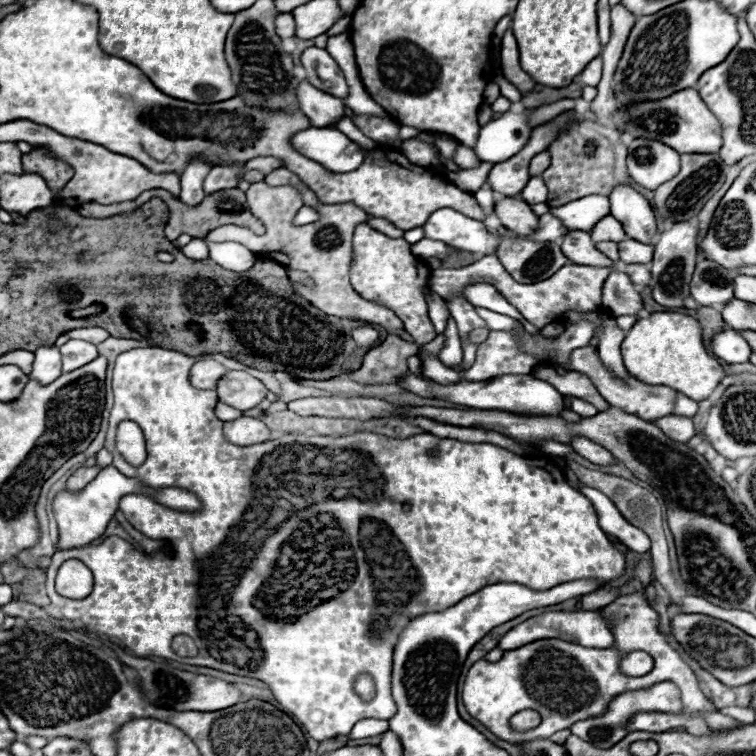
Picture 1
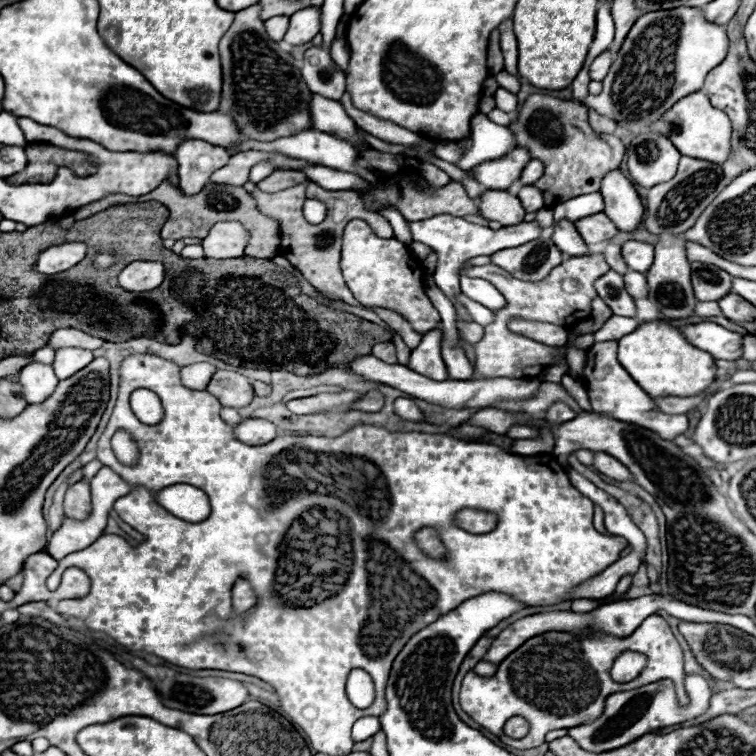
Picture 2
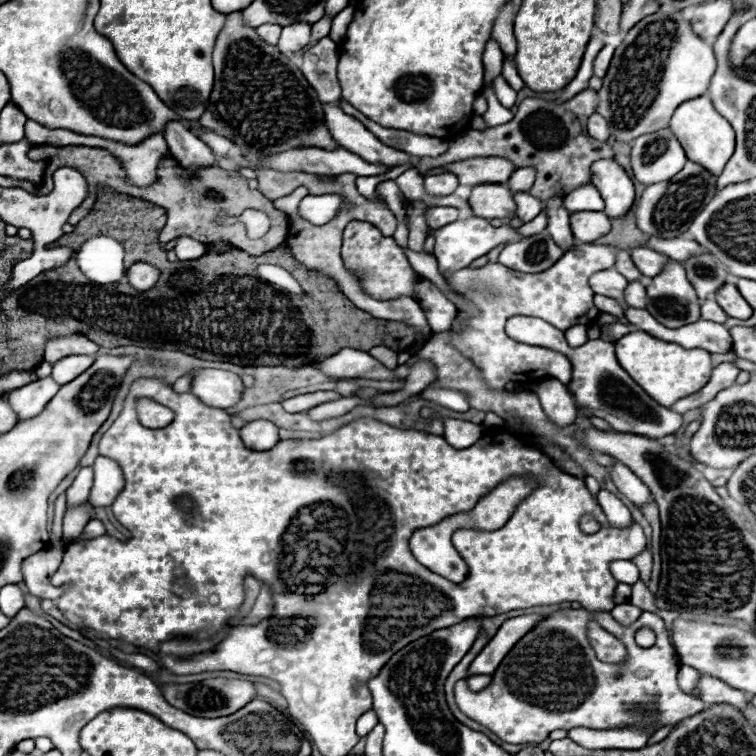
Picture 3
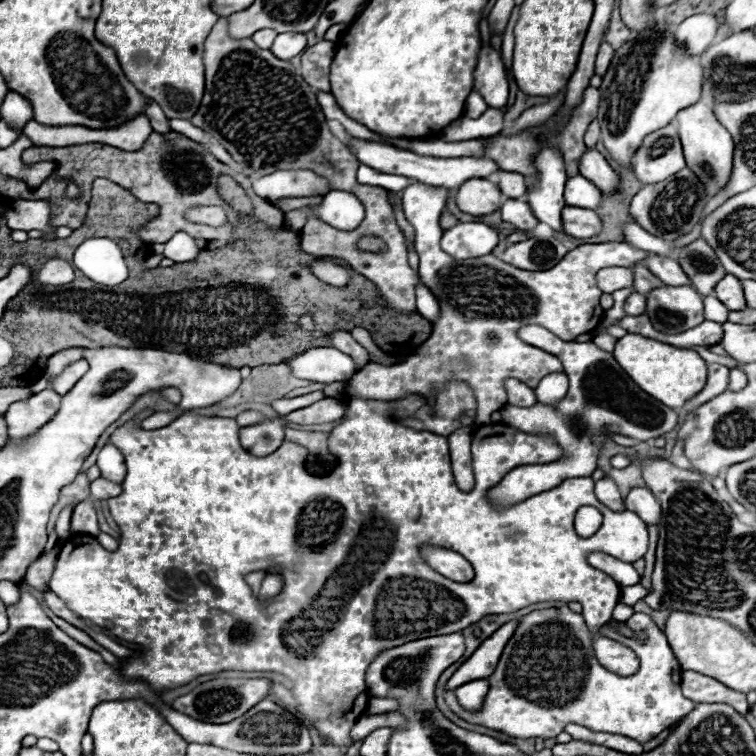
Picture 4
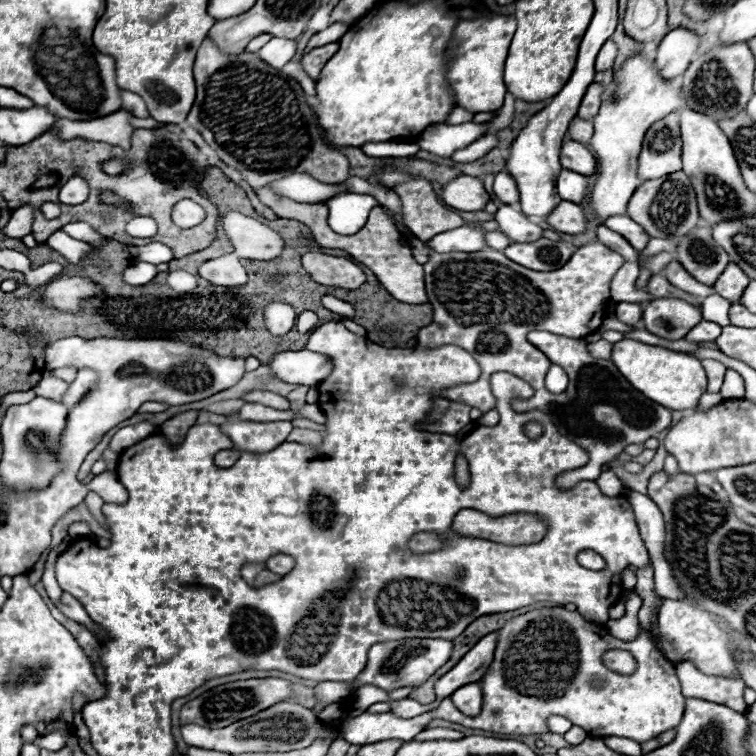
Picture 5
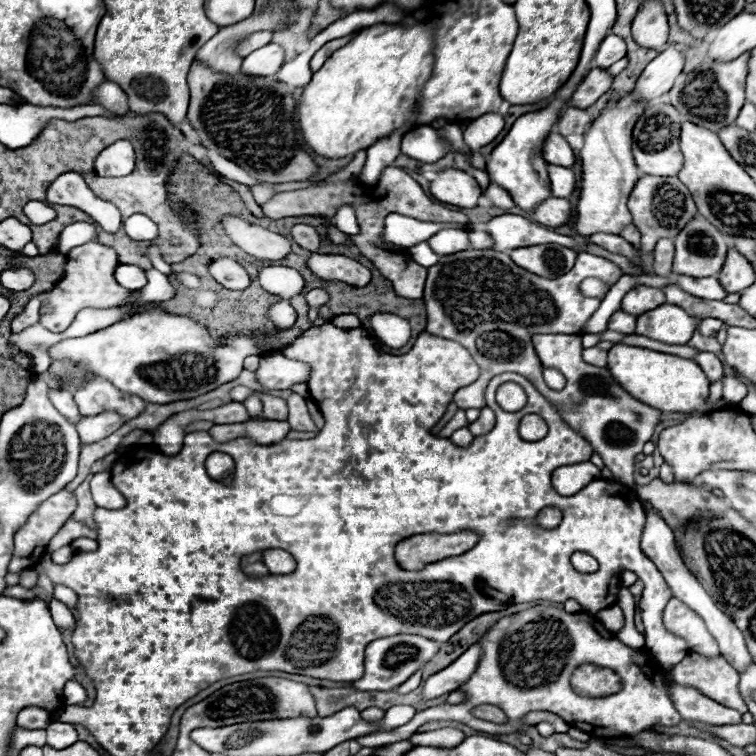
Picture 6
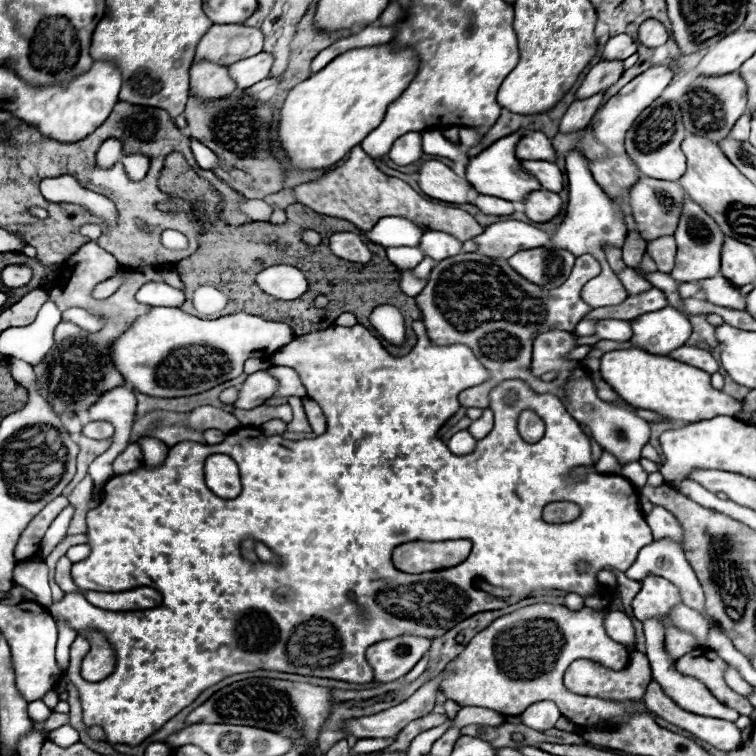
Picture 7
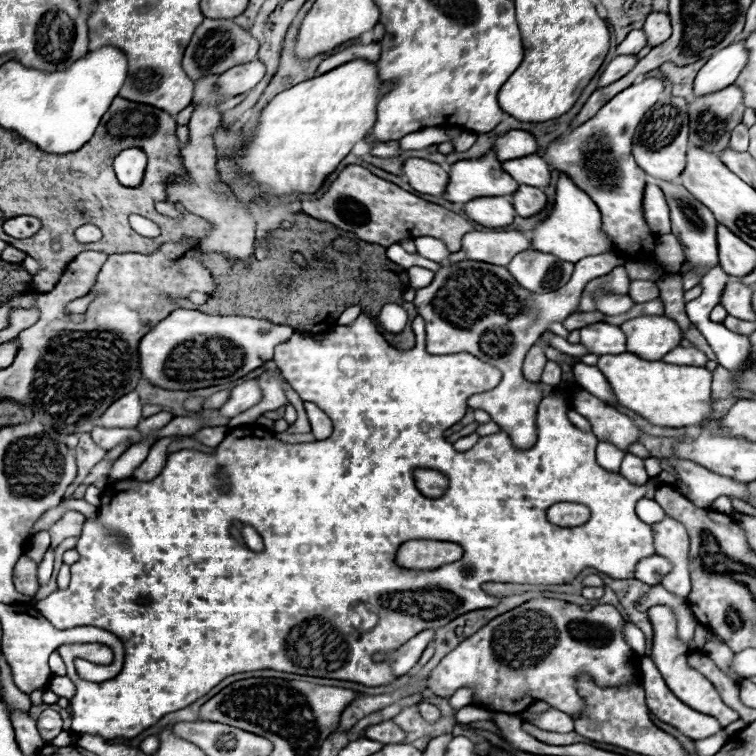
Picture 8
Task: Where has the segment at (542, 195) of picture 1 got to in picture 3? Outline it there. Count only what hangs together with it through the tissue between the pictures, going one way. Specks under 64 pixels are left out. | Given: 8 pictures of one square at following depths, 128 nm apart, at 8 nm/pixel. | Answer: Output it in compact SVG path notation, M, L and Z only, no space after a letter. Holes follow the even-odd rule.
M518 192L514 194L514 200L516 200L516 216L522 220L522 222L530 222L532 218L536 218L542 210L542 200L538 200L536 196L528 194L528 192Z

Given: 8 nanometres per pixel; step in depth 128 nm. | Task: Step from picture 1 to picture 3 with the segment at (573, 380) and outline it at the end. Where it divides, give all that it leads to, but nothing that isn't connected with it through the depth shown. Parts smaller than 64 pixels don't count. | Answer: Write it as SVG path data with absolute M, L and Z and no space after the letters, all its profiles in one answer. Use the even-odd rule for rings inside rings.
M578 324L578 326L574 326L574 328L568 328L566 330L566 342L570 344L570 346L582 346L588 338L586 338L586 330L588 330L588 326L582 326L582 324Z

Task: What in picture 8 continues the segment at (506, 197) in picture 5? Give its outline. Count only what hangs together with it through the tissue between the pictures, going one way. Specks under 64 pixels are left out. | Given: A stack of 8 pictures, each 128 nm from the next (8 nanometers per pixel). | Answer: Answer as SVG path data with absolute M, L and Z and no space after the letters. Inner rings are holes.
M484 196L484 198L474 198L464 204L466 216L474 220L476 224L498 228L498 226L508 226L512 224L516 210L512 202L504 196Z

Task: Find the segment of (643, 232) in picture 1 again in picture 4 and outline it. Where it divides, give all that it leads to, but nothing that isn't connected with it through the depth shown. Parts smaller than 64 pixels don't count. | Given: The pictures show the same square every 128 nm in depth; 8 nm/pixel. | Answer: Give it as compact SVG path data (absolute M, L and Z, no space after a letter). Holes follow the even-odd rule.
M588 150L580 160L580 174L594 182L602 194L612 196L620 192L620 176L618 172L608 164L608 160L598 150Z

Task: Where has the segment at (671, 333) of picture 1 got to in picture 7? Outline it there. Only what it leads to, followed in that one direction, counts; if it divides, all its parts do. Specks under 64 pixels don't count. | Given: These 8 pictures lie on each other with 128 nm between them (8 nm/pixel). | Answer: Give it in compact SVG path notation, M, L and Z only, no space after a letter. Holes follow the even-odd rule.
M640 348L606 352L600 358L600 374L634 408L654 410L666 418L698 422L718 414L736 416L742 410L742 402L712 388L708 372L668 356L646 354Z

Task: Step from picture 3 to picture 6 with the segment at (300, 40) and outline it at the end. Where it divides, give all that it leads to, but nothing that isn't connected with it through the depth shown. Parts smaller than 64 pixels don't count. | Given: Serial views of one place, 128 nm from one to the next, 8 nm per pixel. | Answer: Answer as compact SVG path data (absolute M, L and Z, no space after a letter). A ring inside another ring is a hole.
M270 42L244 58L242 72L252 76L272 76L282 68L282 64L284 64L284 48L280 44Z

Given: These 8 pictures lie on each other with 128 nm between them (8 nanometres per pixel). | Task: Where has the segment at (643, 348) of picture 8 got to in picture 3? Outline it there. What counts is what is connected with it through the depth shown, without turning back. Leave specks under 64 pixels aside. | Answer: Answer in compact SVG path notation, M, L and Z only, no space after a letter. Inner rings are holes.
M668 260L666 268L662 268L662 272L658 276L648 280L646 290L648 290L648 298L650 298L646 310L658 322L666 324L668 328L680 328L682 324L692 324L692 322L700 320L700 300L698 300L694 288L690 286L690 282L686 278L686 270L682 268L680 262Z

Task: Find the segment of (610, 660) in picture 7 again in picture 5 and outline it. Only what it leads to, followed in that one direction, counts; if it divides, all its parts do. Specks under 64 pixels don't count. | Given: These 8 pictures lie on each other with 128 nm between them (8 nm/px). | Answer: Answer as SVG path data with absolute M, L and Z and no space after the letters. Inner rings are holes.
M538 608L512 618L500 628L494 662L482 676L480 686L484 694L482 712L474 718L456 712L450 698L426 714L414 718L398 718L392 712L360 714L342 722L342 738L350 744L374 744L388 738L412 740L420 734L432 718L444 718L468 728L480 728L500 734L546 734L548 716L564 716L574 726L584 728L590 736L626 736L630 740L646 742L670 730L682 720L686 698L680 692L680 682L674 664L658 648L650 630L640 628L636 640L624 642L604 630L602 624L586 622L578 612L564 608ZM612 648L624 648L638 660L638 670L632 676L622 676L602 664L602 654ZM602 682L602 688L594 686ZM614 712L614 720L612 720ZM644 714L644 716L642 716ZM622 716L622 718L616 718ZM624 718L630 720L624 720Z

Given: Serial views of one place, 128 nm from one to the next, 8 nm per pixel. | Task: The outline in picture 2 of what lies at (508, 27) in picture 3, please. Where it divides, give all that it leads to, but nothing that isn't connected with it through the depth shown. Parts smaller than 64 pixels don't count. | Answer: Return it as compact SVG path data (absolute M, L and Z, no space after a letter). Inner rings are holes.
M504 20L498 28L500 28L500 34L502 34L504 70L514 74L516 78L520 78L520 74L518 74L518 44L516 44L516 36L514 36L514 30L512 30L512 20Z

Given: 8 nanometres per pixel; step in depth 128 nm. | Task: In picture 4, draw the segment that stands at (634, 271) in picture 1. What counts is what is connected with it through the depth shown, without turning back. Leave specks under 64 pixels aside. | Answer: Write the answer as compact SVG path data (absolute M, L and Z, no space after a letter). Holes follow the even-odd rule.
M632 292L632 294L626 298L624 310L626 310L626 314L630 314L630 316L642 314L642 312L646 310L646 296L640 294L640 292Z

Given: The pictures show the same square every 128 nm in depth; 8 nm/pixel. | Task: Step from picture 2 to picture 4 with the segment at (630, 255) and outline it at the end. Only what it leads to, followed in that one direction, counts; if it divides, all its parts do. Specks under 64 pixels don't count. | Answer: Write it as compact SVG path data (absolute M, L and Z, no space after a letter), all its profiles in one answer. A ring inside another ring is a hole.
M648 254L642 264L646 268L650 268L650 272L660 278L664 284L668 286L676 286L676 284L690 284L688 276L682 272L680 264L674 258L664 258L658 254Z

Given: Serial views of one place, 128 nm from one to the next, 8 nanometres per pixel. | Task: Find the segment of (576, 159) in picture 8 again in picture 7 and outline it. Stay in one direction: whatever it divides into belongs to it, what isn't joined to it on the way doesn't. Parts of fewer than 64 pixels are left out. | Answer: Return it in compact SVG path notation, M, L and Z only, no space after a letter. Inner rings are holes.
M658 64L658 66L650 66L646 72L642 72L640 76L636 76L632 82L628 82L616 96L612 96L606 106L602 106L596 116L592 118L590 126L592 132L584 134L578 142L578 148L582 148L586 152L586 158L590 160L590 168L594 172L594 178L598 180L598 184L610 192L610 196L618 198L620 208L624 212L624 220L628 230L634 230L634 218L630 214L630 204L628 204L628 192L632 188L632 184L640 178L636 172L634 162L628 158L628 154L624 152L624 136L630 130L630 124L638 118L638 114L648 108L648 104L652 104L662 92L664 88L670 84L670 80L674 78L674 70L668 64Z

